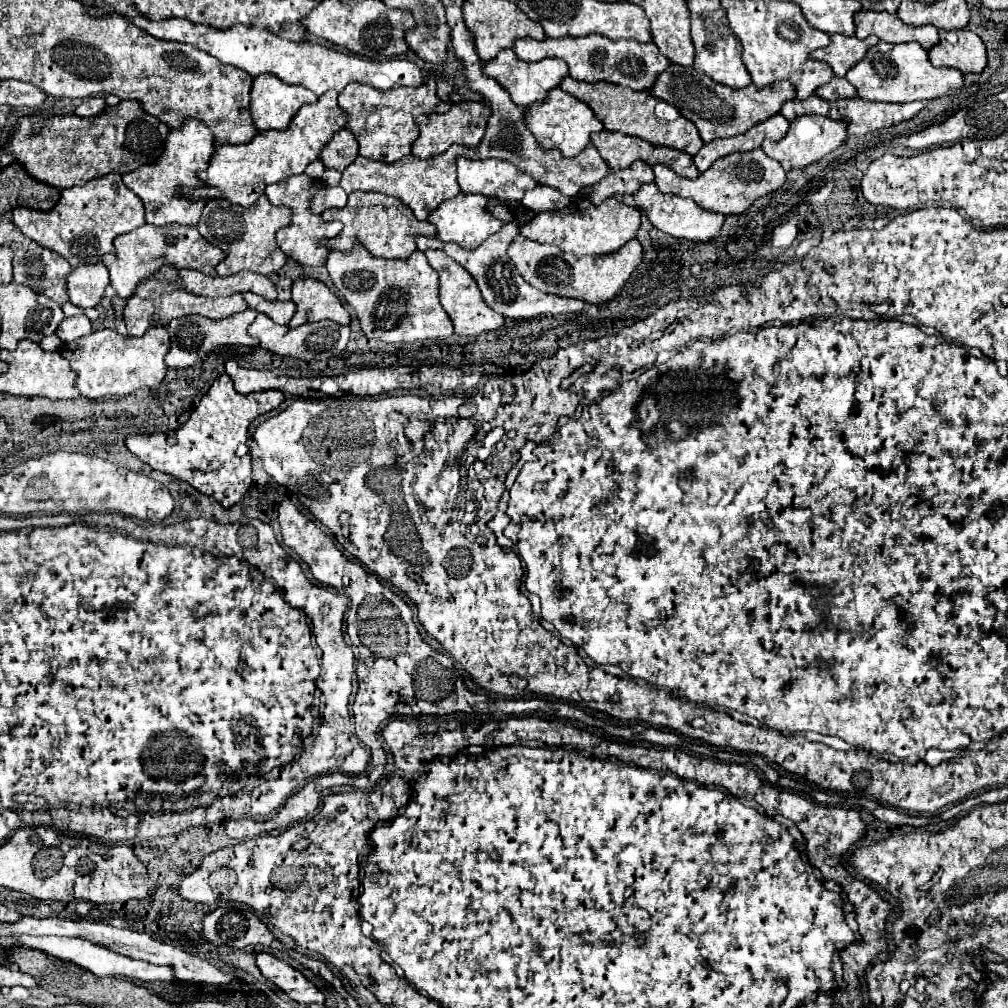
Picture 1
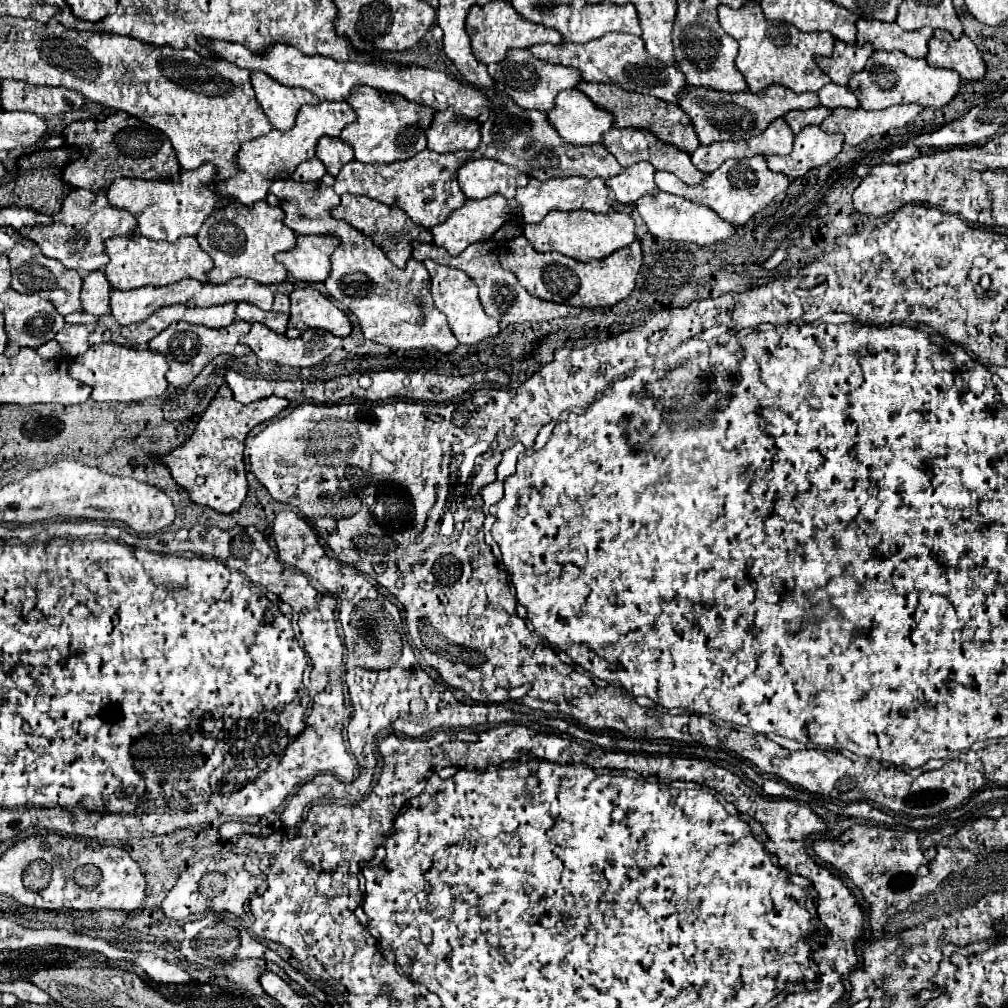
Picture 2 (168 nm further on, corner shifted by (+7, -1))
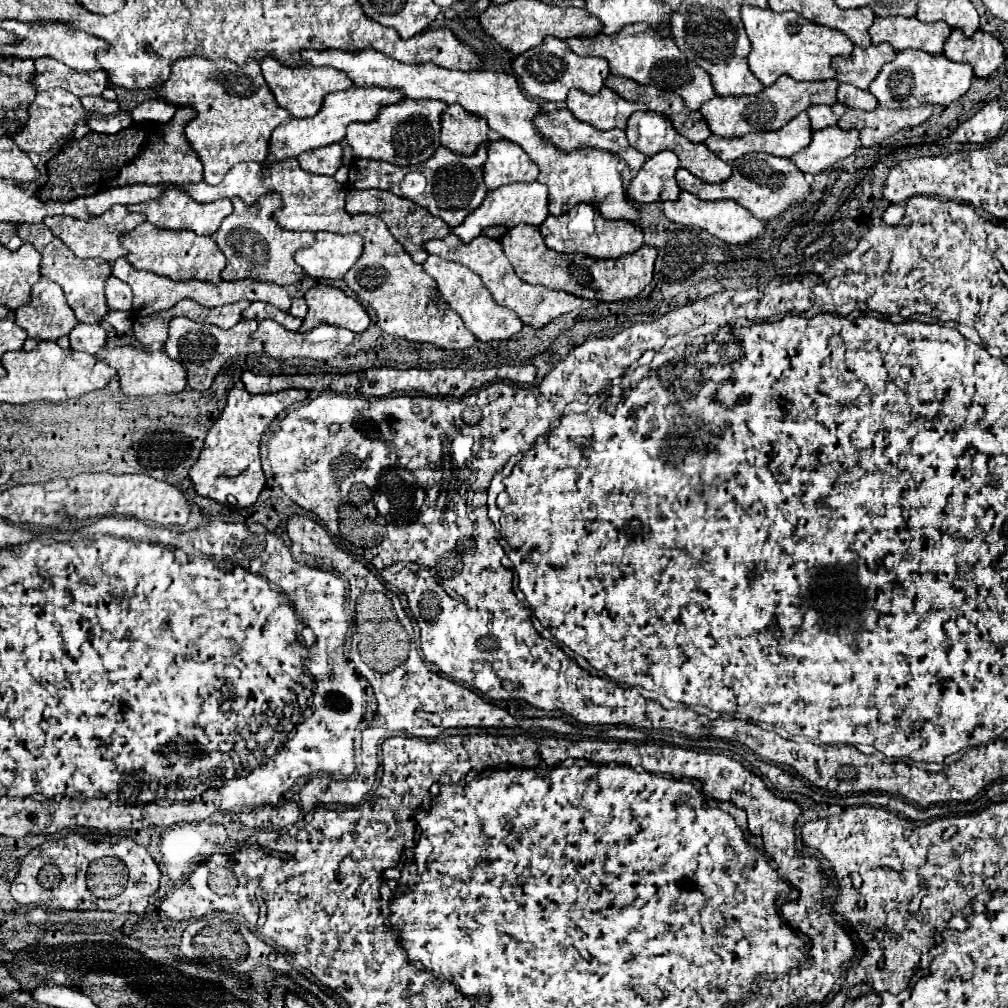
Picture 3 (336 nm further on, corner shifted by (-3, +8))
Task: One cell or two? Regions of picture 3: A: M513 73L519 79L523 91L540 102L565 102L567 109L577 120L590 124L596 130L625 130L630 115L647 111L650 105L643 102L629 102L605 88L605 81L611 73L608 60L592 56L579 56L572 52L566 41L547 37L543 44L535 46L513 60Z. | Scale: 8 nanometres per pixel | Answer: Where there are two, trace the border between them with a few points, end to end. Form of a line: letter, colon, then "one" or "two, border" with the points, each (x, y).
A: two, border (604, 88), (595, 94), (589, 94), (580, 89), (573, 88), (567, 94), (566, 100)

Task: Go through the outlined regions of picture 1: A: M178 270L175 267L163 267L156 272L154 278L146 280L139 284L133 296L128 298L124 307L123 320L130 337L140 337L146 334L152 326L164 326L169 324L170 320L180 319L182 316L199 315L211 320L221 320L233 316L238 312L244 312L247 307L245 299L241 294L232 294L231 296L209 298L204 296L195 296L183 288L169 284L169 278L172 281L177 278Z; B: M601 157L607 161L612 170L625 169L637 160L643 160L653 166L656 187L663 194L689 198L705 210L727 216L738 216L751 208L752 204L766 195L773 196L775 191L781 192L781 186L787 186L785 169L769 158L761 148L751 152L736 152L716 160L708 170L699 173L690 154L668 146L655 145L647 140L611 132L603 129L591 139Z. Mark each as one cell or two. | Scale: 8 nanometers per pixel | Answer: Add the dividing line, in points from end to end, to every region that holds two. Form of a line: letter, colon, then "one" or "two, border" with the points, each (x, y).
A: one
B: two, border (653, 166), (656, 163), (660, 163), (681, 175), (691, 178), (696, 177), (699, 173)

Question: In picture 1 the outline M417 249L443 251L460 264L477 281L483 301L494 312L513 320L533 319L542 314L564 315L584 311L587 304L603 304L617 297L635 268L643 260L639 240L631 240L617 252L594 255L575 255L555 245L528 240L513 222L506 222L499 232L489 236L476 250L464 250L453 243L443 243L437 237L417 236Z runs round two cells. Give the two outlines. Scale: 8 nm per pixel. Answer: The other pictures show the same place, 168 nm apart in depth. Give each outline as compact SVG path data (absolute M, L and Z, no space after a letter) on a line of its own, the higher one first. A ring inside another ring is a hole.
M506 222L499 232L489 236L482 242L476 250L464 250L461 246L453 243L443 243L437 237L417 236L415 242L417 249L425 252L427 249L437 249L443 251L454 262L460 264L477 281L483 301L494 312L503 317L513 320L533 319L542 314L564 315L579 313L584 311L585 302L578 299L549 295L546 292L537 291L537 288L525 282L520 272L514 268L512 260L507 255L507 249L514 238L520 233L520 228L513 222Z
M519 233L507 249L507 255L525 282L537 288L537 291L596 305L611 302L621 293L643 260L644 252L639 240L634 239L611 254L575 255L555 245L533 242Z

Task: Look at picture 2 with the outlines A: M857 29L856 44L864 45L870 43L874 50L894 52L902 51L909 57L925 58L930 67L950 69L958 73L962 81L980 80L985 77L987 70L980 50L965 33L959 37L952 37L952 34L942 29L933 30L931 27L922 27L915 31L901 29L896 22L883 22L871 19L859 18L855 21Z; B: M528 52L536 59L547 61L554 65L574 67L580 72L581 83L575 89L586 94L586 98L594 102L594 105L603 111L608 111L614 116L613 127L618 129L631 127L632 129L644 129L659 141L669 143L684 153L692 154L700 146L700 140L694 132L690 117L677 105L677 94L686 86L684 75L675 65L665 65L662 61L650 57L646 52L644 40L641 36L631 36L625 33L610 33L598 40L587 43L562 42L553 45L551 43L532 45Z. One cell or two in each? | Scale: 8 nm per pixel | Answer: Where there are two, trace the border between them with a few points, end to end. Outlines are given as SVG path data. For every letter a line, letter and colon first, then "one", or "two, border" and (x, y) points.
A: two, border (933, 30), (927, 43), (925, 58)
B: two, border (581, 81), (613, 83), (625, 90), (644, 92), (676, 104)

